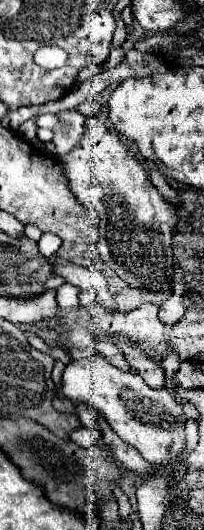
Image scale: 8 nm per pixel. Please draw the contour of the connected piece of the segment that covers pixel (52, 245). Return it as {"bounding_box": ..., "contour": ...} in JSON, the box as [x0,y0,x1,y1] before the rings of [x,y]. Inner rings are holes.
{"bounding_box":[38,233,62,257],"contour":[[[42,233],[40,241],[38,241],[38,247],[40,247],[40,251],[42,251],[46,257],[50,257],[50,255],[54,255],[54,253],[58,251],[60,243],[62,243],[62,241],[60,241],[54,233]]]}

